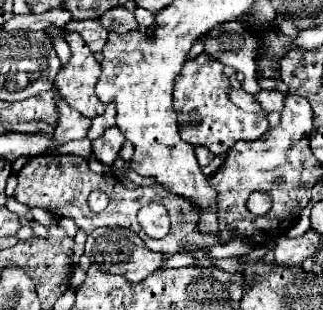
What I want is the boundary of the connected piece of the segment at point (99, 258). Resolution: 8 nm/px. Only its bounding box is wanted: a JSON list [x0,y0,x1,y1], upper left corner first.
[85,228,169,282]

